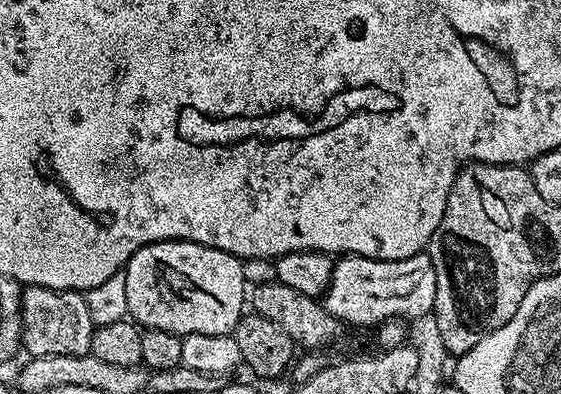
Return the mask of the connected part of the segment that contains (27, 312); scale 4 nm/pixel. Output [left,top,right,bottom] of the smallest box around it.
[21,286,95,358]

